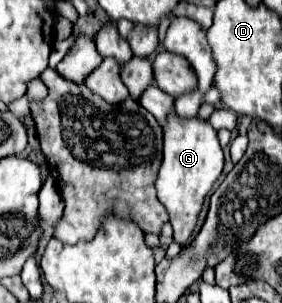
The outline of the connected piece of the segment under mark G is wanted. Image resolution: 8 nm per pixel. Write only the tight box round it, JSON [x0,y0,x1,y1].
[155,115,223,245]

